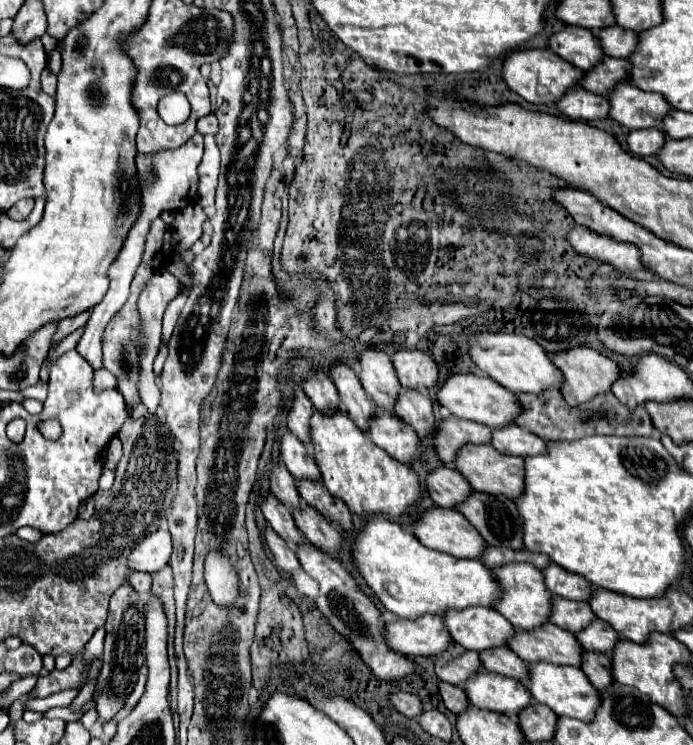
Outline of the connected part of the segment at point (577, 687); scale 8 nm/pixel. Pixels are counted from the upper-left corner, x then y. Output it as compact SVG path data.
M547 661L533 663L527 669L525 687L537 703L551 707L557 715L567 715L573 719L589 721L589 719L593 719L593 711L597 711L597 691L589 683L589 679L585 679L585 675L581 675L581 669L577 669L577 667L569 667L569 665L561 667L561 665L553 665Z

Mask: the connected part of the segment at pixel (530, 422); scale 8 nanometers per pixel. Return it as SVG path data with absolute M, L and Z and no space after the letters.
M549 387L539 395L529 393L517 393L517 399L521 403L521 413L515 419L515 425L533 431L541 439L581 439L589 435L617 435L617 437L649 437L653 433L653 423L649 419L649 413L645 407L623 407L623 403L617 401L617 397L609 391L603 395L597 395L595 399L581 403L581 405L567 405L567 401L561 397L559 389Z

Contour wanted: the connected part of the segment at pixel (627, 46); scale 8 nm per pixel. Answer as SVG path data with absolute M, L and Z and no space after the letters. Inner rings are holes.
M605 27L601 31L595 33L599 43L601 43L601 49L605 55L609 57L629 57L633 47L637 45L637 33L635 31L629 31L629 29L623 29L623 27Z

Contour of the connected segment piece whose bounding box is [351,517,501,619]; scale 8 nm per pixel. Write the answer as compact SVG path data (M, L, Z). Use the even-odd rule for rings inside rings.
M383 517L369 519L357 531L351 543L351 555L359 575L381 605L403 619L417 619L417 615L425 613L437 615L449 609L465 609L473 605L491 607L501 595L491 571L479 559L457 559L427 549L411 533Z

